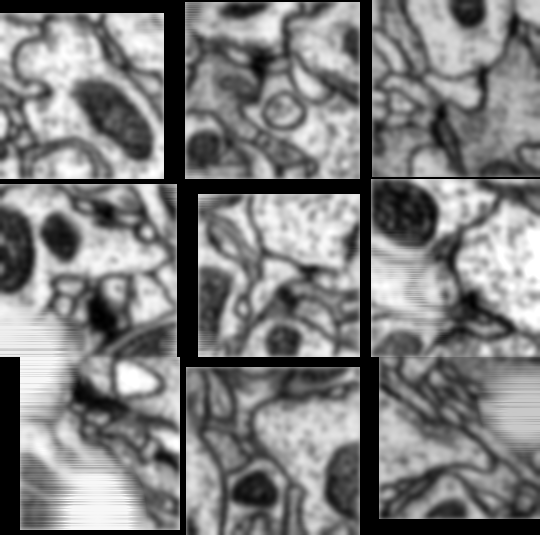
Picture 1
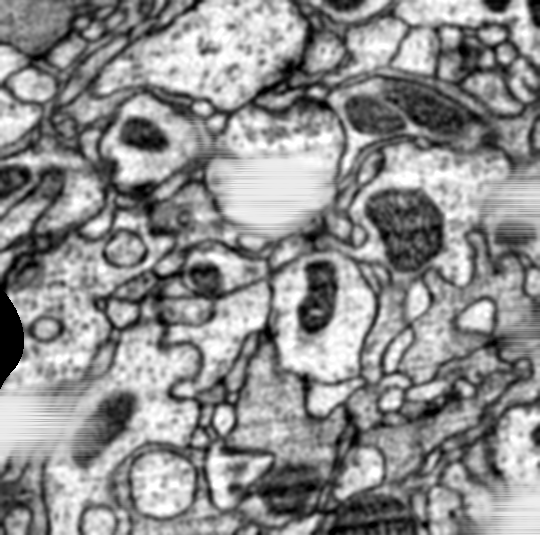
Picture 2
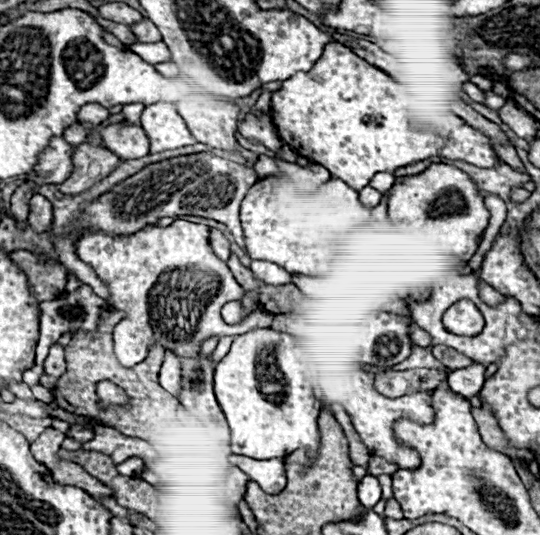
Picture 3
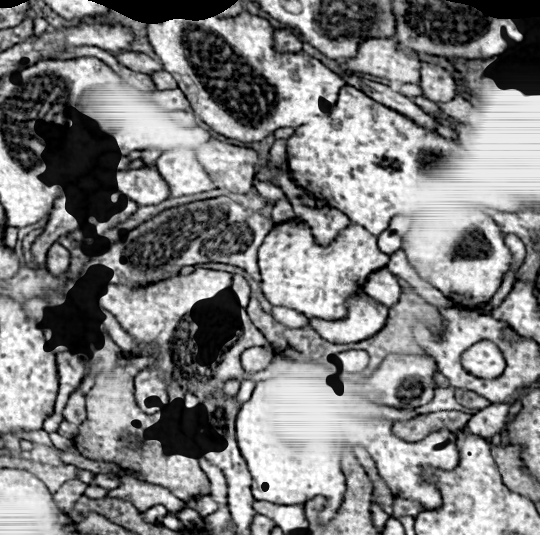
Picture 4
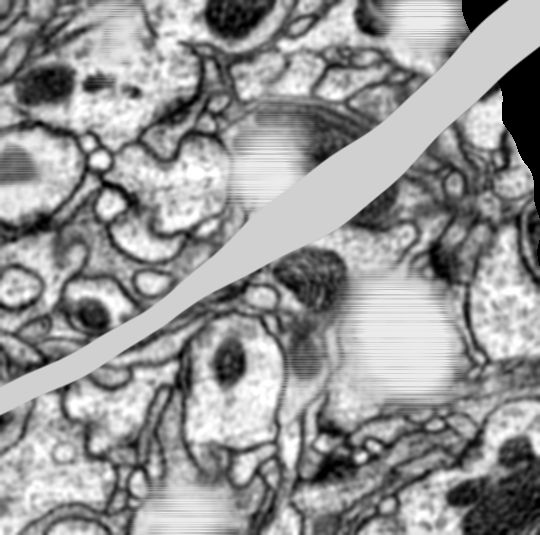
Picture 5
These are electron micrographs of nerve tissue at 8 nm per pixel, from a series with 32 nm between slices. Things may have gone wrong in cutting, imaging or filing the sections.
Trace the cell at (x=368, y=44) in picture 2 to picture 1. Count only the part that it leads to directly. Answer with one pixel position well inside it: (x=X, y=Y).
(x=385, y=284)

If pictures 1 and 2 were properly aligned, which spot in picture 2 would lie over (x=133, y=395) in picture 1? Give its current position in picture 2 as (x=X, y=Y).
(x=478, y=334)

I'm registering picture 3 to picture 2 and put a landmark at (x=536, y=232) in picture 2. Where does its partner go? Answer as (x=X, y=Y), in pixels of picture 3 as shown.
(x=51, y=314)

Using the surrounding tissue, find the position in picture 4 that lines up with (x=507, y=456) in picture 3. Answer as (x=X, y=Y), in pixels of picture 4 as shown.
(x=530, y=498)

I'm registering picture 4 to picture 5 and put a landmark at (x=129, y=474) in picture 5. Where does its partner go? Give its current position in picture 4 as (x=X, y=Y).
(x=402, y=524)

